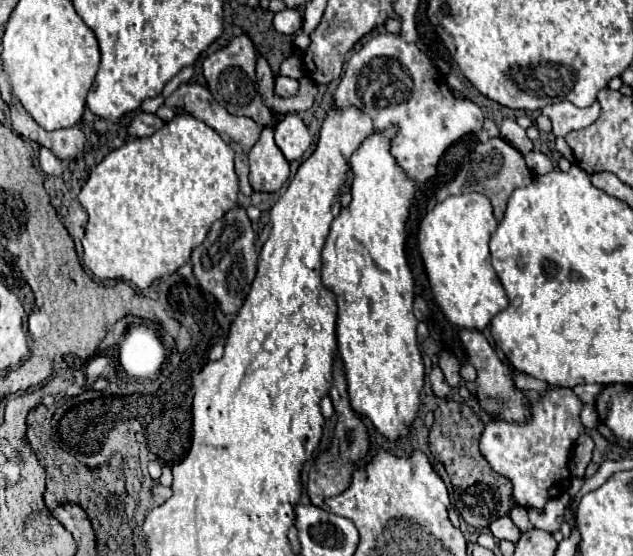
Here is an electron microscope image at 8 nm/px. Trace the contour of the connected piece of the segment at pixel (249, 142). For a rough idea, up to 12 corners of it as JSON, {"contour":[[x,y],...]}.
{"contour":[[183,83],[165,105],[213,127],[235,151],[239,181],[261,133],[249,117],[231,115],[199,83]]}

